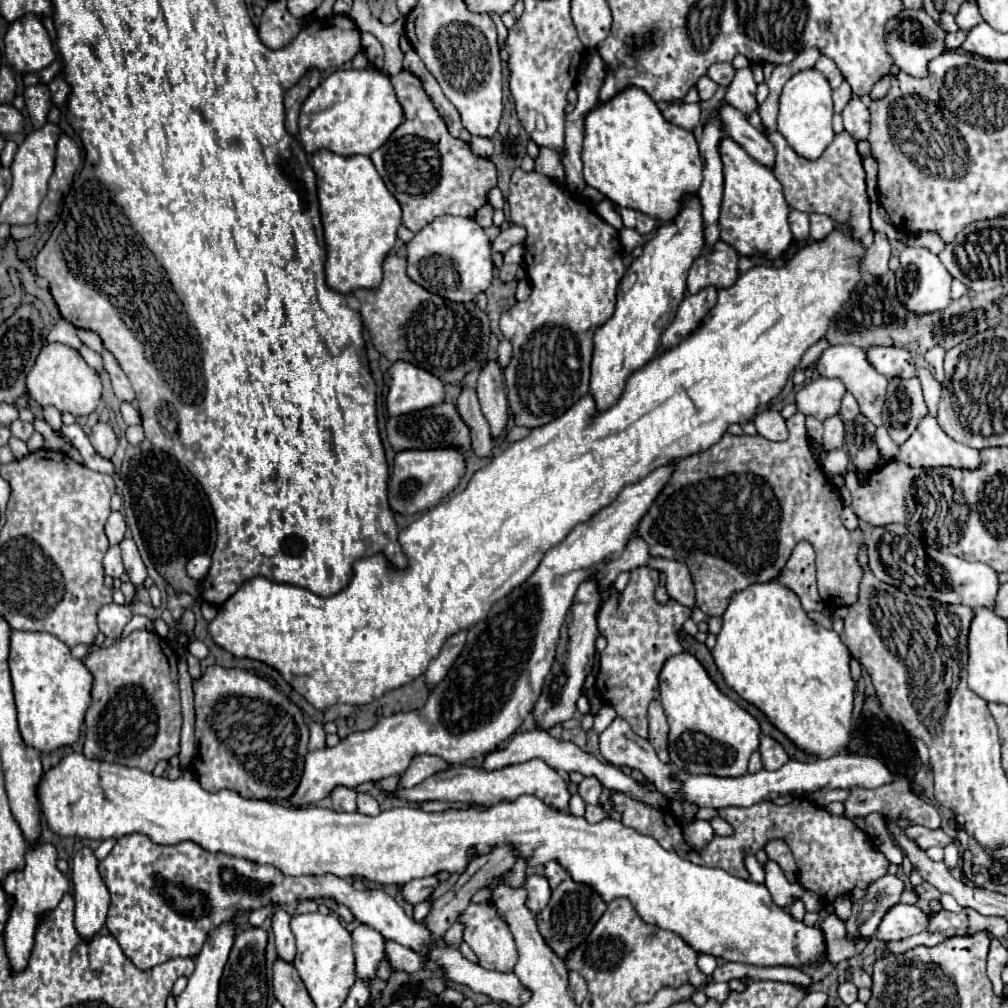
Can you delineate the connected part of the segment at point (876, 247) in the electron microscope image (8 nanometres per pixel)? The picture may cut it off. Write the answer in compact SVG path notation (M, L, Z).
M875 232L875 240L873 244L867 248L867 254L865 254L865 262L863 262L863 270L867 270L869 274L873 276L883 276L889 272L889 256L891 256L891 250L889 250L889 240L885 234L879 234Z

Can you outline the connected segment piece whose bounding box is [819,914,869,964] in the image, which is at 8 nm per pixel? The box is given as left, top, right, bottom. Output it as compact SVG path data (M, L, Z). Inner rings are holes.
M829 914L823 922L819 922L819 926L823 926L823 932L827 938L827 960L831 964L839 964L843 960L849 960L861 954L869 942L869 938L847 936L845 922L835 914Z

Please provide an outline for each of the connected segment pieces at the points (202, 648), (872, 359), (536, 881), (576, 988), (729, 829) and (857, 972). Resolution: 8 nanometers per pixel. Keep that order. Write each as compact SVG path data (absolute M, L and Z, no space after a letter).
M198 639L188 644L187 650L199 660L204 659L209 653L208 647Z
M871 346L865 350L869 364L887 378L915 376L915 364L907 350L895 346Z
M531 874L525 878L525 888L529 890L529 896L527 896L529 910L539 914L551 898L551 886L549 886L547 878L539 876L539 874Z
M569 972L569 986L575 994L575 1002L581 1004L583 998L587 996L587 982L577 974L577 972Z
M719 816L711 820L711 826L713 826L713 830L715 830L717 836L733 836L733 826L727 820L719 818Z
M855 966L855 968L849 968L849 972L851 972L851 980L853 980L853 984L857 986L857 988L863 988L863 986L871 986L871 976L863 970L863 968L859 968L859 966Z

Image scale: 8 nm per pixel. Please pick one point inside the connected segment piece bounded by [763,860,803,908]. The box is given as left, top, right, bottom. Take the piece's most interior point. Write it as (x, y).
(784, 892)

